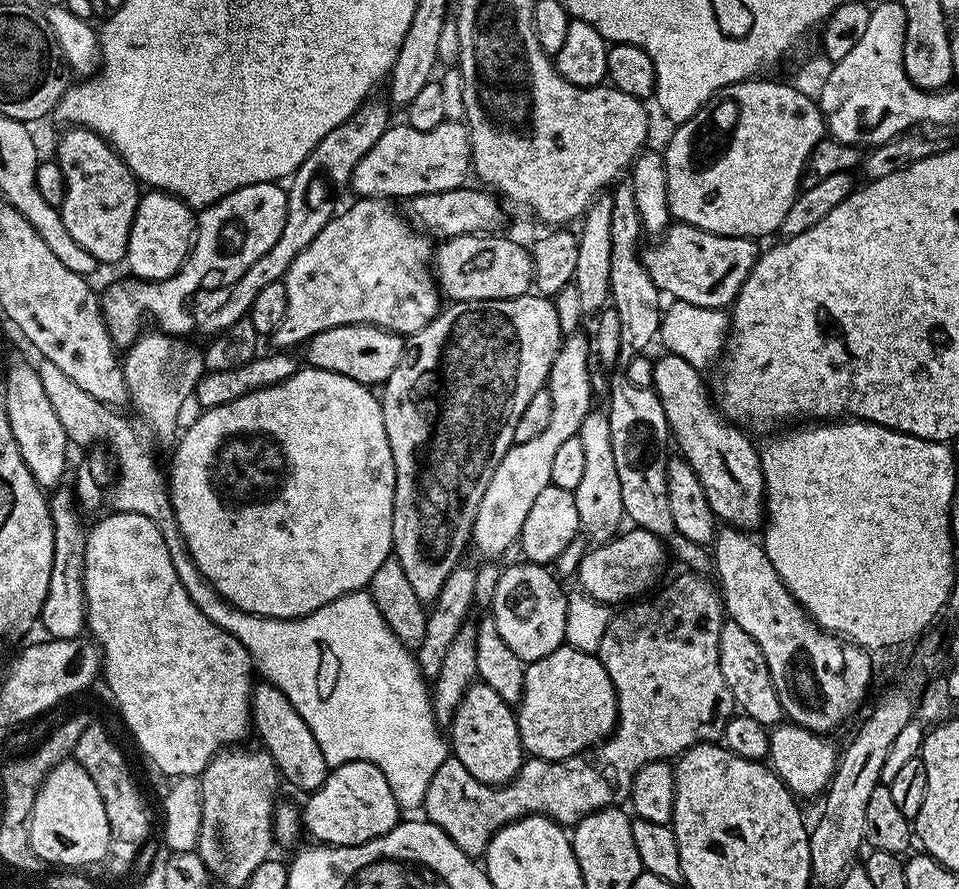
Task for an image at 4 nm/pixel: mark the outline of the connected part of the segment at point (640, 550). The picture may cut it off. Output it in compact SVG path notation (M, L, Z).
M635 526L629 529L629 532L621 531L605 544L596 544L587 549L574 575L583 595L594 598L600 604L624 606L657 587L656 579L664 568L663 539L646 529Z

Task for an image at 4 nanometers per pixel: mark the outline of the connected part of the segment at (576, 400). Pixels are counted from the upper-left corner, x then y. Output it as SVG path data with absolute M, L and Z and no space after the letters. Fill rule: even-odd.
M580 334L569 335L561 343L554 362L550 366L546 385L546 390L550 394L550 422L546 422L546 430L542 430L538 438L530 438L530 442L513 444L502 458L502 462L498 462L498 470L494 470L494 478L490 478L490 486L486 486L486 494L474 518L470 541L471 547L473 549L476 547L484 558L500 558L496 556L502 555L511 544L513 547L519 541L522 522L526 522L526 514L530 514L530 506L534 506L534 498L538 498L538 494L542 494L542 490L546 490L546 486L552 482L550 470L558 449L561 448L562 442L566 442L566 438L574 438L578 435L582 422L588 413L593 411L591 384L584 376L572 376L572 368L580 368L587 360L590 360L589 341L587 339L584 341L581 336Z

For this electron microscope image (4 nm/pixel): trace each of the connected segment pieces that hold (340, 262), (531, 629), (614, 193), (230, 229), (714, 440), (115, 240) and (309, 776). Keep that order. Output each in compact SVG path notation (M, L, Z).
M356 198L353 201L353 204L345 212L340 210L333 215L331 222L322 230L322 234L318 234L318 238L314 238L314 242L310 242L310 246L306 246L306 250L302 250L302 254L298 254L298 258L294 258L290 270L285 274L283 282L286 286L286 314L278 326L278 330L274 330L270 337L271 343L276 343L273 345L277 349L295 349L295 344L303 345L314 334L322 334L322 330L330 330L339 324L372 324L376 328L385 328L388 332L395 332L396 335L407 338L413 332L422 330L422 326L429 324L442 311L442 303L440 304L442 293L434 279L433 237L413 228L398 211L398 208L392 205L395 203L391 199Z
M519 563L501 571L498 590L494 590L490 605L490 615L506 646L510 646L510 650L514 650L520 660L531 662L546 658L546 654L558 650L565 643L568 596L560 589L561 581L545 565Z
M621 179L611 191L612 206L610 214L610 300L618 312L620 323L620 350L617 367L624 369L632 358L643 355L659 335L662 315L661 293L651 280L641 262L640 248L637 244L642 236L638 208L634 201L631 179Z
M267 180L258 182L250 186L242 186L230 194L223 196L218 202L214 202L209 208L203 209L199 213L194 224L194 239L192 241L192 251L184 260L184 265L176 271L174 276L165 280L138 280L127 278L120 280L117 284L109 286L102 292L102 311L104 321L108 327L108 334L116 346L127 346L142 335L140 328L140 316L152 316L152 320L157 329L167 332L168 335L177 338L183 337L183 332L192 332L196 328L196 323L207 321L208 316L218 310L218 306L225 298L224 291L231 288L274 242L282 234L282 226L286 226L286 206L288 205L288 194L285 185L280 182Z
M667 354L661 355L661 360L654 363L654 376L652 388L655 389L665 410L665 418L668 423L667 431L676 439L679 455L698 474L698 482L702 482L702 490L706 490L706 502L710 510L716 515L721 525L738 528L742 532L751 533L752 528L759 529L765 523L766 513L764 510L764 479L760 469L760 454L757 445L752 445L743 436L737 425L729 422L717 410L710 394L704 390L704 380L701 369L690 366L686 358L678 358Z
M75 126L64 130L54 153L56 164L62 170L66 190L59 206L60 217L82 250L90 250L101 264L116 264L125 259L130 242L130 226L138 210L142 195L136 176L97 132Z
M260 682L252 689L252 728L260 735L263 751L276 763L277 773L284 776L296 788L301 788L304 794L311 794L315 788L324 785L330 766L326 758L322 758L322 749L314 734L310 734L310 726L302 722L302 714L290 706L290 700L282 690L267 682Z

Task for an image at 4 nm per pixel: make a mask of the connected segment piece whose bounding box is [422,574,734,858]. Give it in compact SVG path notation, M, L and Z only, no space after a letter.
M696 574L683 575L647 598L621 607L617 611L620 613L609 619L606 634L602 634L598 655L616 691L616 727L607 740L565 760L525 759L509 784L478 782L478 778L454 758L444 760L442 766L434 770L434 778L430 778L430 786L426 786L422 812L451 838L458 850L473 858L483 857L495 832L523 816L548 816L561 826L574 826L591 812L623 805L632 795L634 774L638 774L642 766L655 760L671 761L695 744L711 744L723 737L726 722L734 714L730 686L726 686L718 662L720 627L726 613L719 591L704 581L707 579Z

